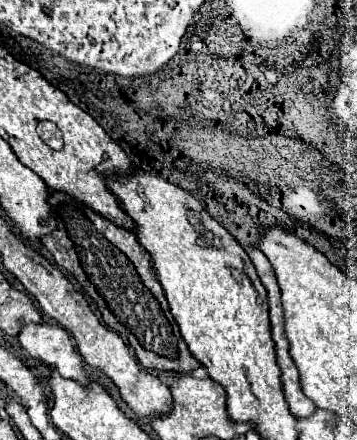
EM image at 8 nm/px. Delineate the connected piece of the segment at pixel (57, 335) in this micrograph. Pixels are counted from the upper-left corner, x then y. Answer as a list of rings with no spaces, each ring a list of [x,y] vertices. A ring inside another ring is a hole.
[[[30,323],[22,327],[18,339],[30,357],[58,369],[64,379],[72,379],[84,387],[90,383],[82,367],[82,357],[74,349],[70,335],[60,325]]]

